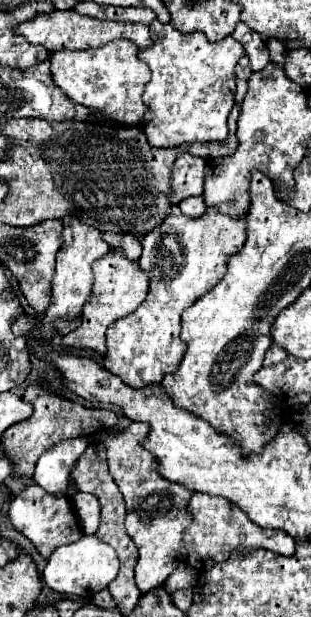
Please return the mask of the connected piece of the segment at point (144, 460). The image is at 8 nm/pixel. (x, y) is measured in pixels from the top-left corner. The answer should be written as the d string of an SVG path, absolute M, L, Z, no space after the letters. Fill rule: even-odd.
M131 422L119 434L103 432L95 436L107 448L109 472L125 498L127 506L125 528L139 550L139 560L135 566L135 584L141 592L149 592L151 588L163 586L169 574L179 564L185 562L187 552L183 550L183 530L191 524L191 516L187 512L187 500L193 494L181 484L165 480L157 472L157 462L153 454L141 446L147 434L149 434L147 424Z

